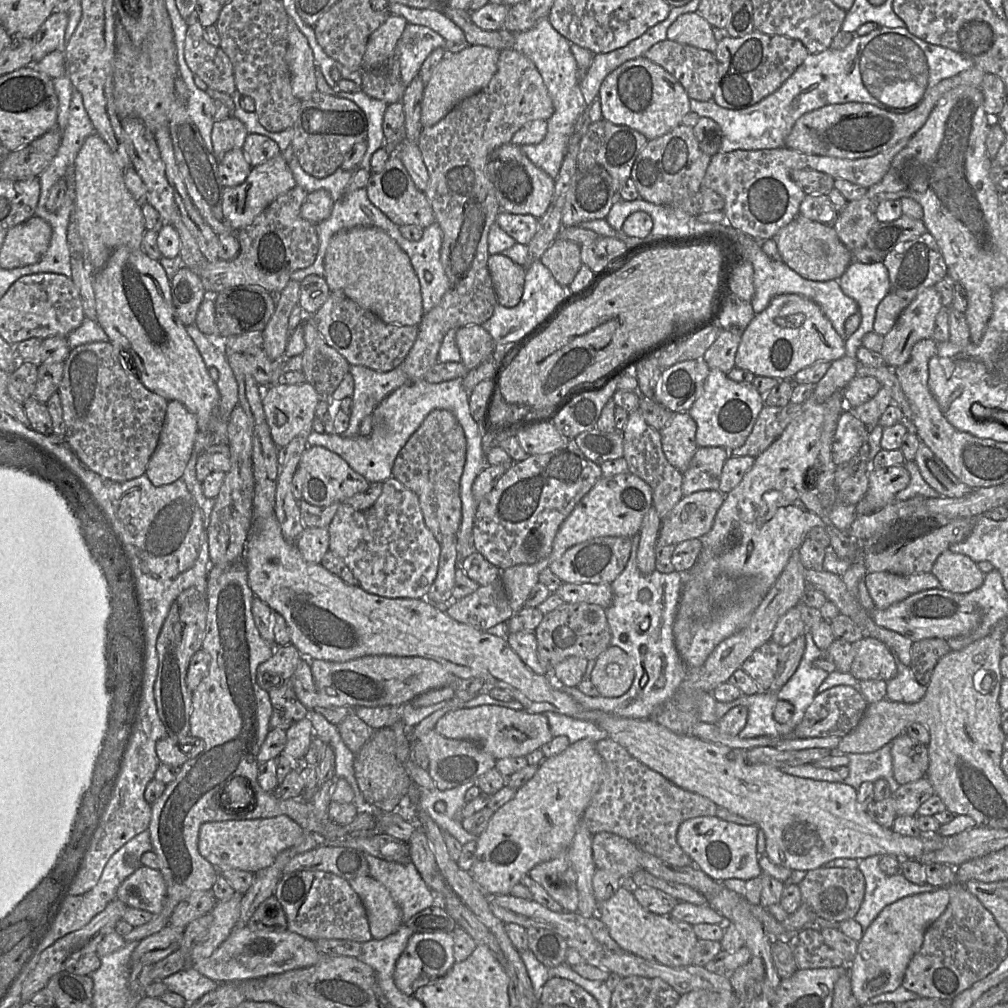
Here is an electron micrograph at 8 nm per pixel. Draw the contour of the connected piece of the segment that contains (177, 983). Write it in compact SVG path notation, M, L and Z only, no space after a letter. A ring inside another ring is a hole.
M194 967L178 971L162 981L170 992L184 997L188 1005L197 1002L219 983L201 975Z

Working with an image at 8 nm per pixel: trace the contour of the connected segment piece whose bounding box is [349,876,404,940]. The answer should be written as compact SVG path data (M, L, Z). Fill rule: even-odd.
M360 876L349 883L366 909L373 939L384 939L404 924L400 907L381 882L371 876Z

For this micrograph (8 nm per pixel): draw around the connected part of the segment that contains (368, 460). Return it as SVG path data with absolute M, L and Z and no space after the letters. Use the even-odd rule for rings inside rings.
M456 378L439 383L427 383L423 380L408 381L400 386L376 407L372 413L373 430L368 436L345 437L338 434L320 434L311 431L307 438L308 447L322 446L344 459L348 465L368 482L384 483L392 477L394 461L411 435L419 428L427 415L435 409L451 411L466 437L466 460L460 479L460 498L462 502L462 520L456 534L456 550L459 561L476 552L473 540L473 526L478 502L472 494L472 486L477 476L488 466L486 454L482 448L484 431L473 418L469 407L469 392L463 386L463 378Z

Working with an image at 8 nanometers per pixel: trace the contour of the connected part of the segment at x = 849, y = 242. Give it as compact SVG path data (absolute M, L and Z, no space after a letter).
M867 196L848 201L833 225L842 243L852 252L865 247L867 236L878 222L876 205Z

